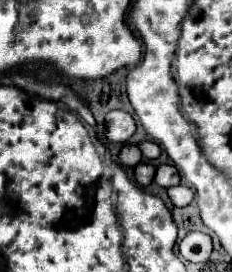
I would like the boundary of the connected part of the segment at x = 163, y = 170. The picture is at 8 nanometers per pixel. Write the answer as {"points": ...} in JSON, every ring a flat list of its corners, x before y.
{"points":[[160,165,160,167,156,169,154,181,156,181,160,187,172,187,172,185,178,185,178,183,180,183,180,175,178,175,176,167,172,167,172,165]]}

